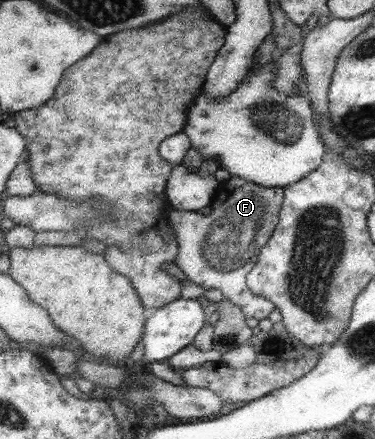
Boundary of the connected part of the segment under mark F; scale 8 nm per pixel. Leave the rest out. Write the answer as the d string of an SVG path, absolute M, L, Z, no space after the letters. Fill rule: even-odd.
M231 176L220 184L217 199L210 203L211 211L185 211L173 210L167 214L168 223L175 229L180 242L179 254L175 265L195 285L207 289L219 289L224 298L237 305L245 314L245 317L253 319L265 319L276 310L276 305L264 296L257 296L249 290L245 284L246 275L260 260L260 252L272 238L275 227L280 223L281 206L284 203L284 188L265 187L249 182L237 176Z

